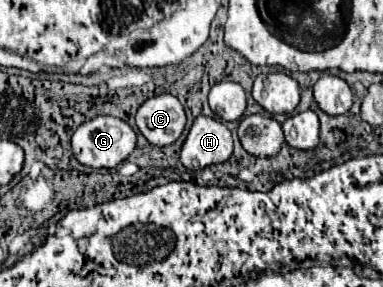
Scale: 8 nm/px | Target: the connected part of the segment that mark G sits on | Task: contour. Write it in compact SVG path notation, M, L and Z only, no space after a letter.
M97 116L85 124L81 124L73 138L71 138L71 146L73 146L73 154L75 158L89 168L115 168L121 162L125 162L129 158L129 154L135 150L137 146L137 134L133 132L133 128L115 116Z

